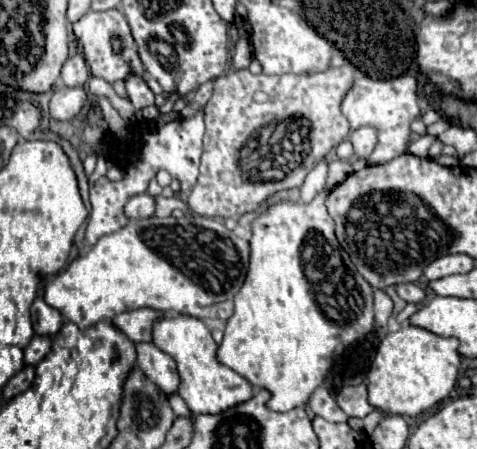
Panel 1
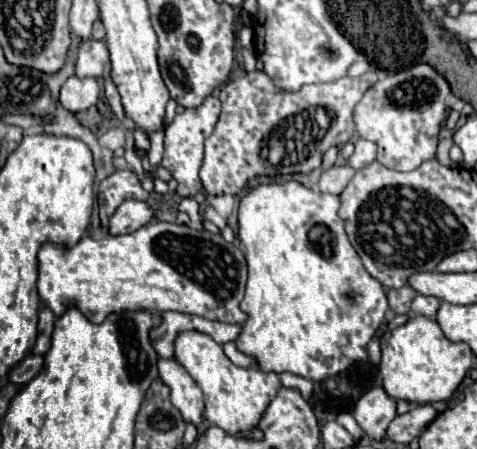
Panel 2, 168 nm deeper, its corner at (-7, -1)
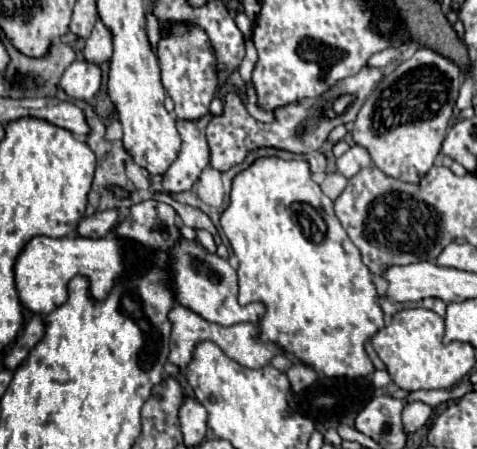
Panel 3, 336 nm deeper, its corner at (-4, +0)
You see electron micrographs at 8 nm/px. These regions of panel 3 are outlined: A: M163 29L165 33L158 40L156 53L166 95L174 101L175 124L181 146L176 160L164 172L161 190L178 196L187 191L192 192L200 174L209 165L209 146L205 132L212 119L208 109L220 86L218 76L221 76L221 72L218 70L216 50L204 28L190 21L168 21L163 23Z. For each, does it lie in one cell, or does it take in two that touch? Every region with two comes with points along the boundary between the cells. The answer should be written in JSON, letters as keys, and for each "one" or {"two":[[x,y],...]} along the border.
{"A":{"two":[[208,113],[194,119],[176,118]]}}

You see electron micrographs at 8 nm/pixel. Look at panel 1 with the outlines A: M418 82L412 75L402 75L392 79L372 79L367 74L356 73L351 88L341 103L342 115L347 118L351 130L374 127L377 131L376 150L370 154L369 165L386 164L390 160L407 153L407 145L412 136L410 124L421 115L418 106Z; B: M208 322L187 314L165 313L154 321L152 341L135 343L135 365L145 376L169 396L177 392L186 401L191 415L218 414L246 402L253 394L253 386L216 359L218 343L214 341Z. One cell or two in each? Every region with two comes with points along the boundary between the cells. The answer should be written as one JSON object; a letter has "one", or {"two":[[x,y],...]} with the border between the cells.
{"A":"one","B":{"two":[[151,342],[165,351],[174,360],[179,379],[177,391]]}}

